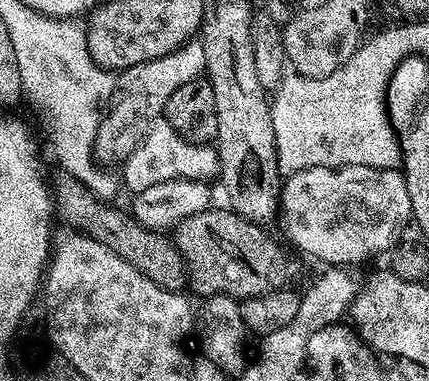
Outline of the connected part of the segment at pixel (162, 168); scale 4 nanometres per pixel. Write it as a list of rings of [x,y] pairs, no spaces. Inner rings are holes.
[[[161,120],[153,125],[145,134],[135,152],[123,163],[123,186],[134,195],[151,188],[151,184],[163,184],[176,178],[195,178],[198,180],[213,180],[219,174],[219,161],[216,149],[212,145],[200,142],[188,142],[171,128],[168,122]]]

